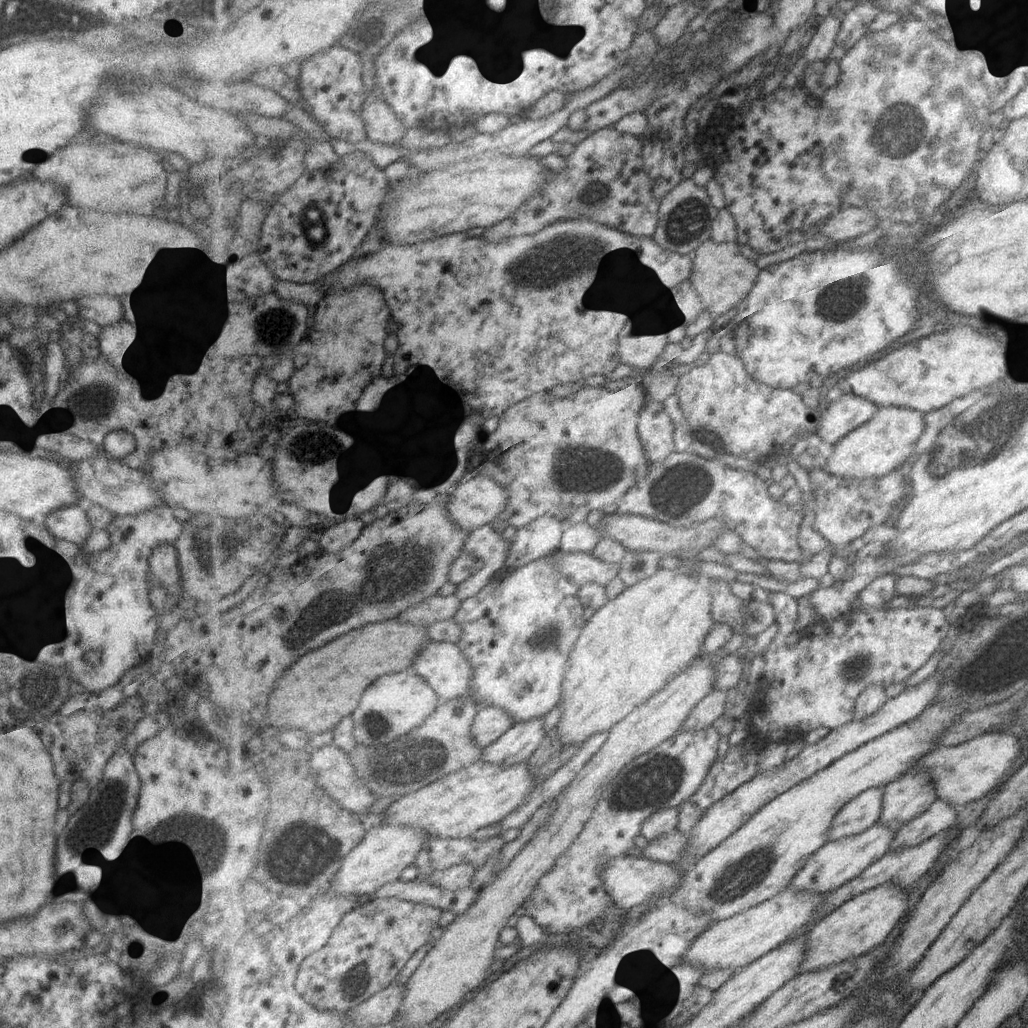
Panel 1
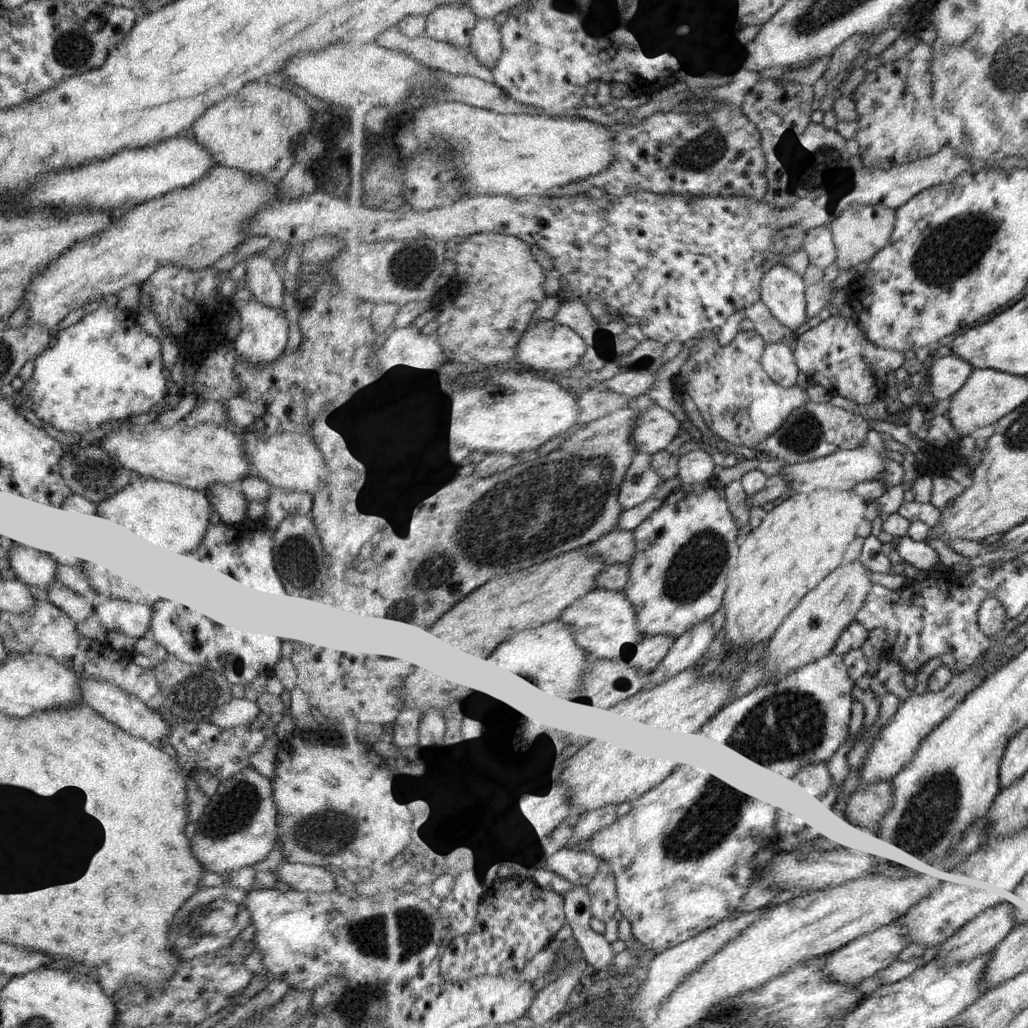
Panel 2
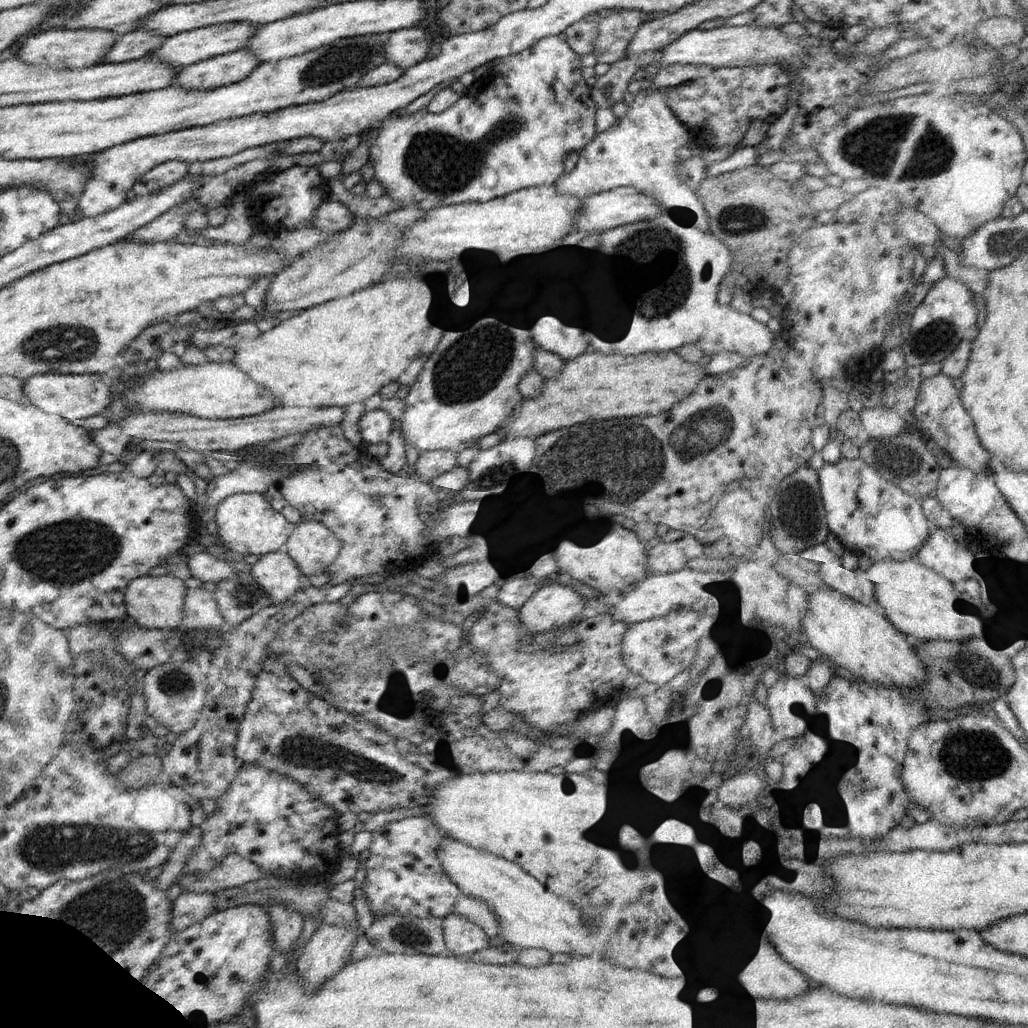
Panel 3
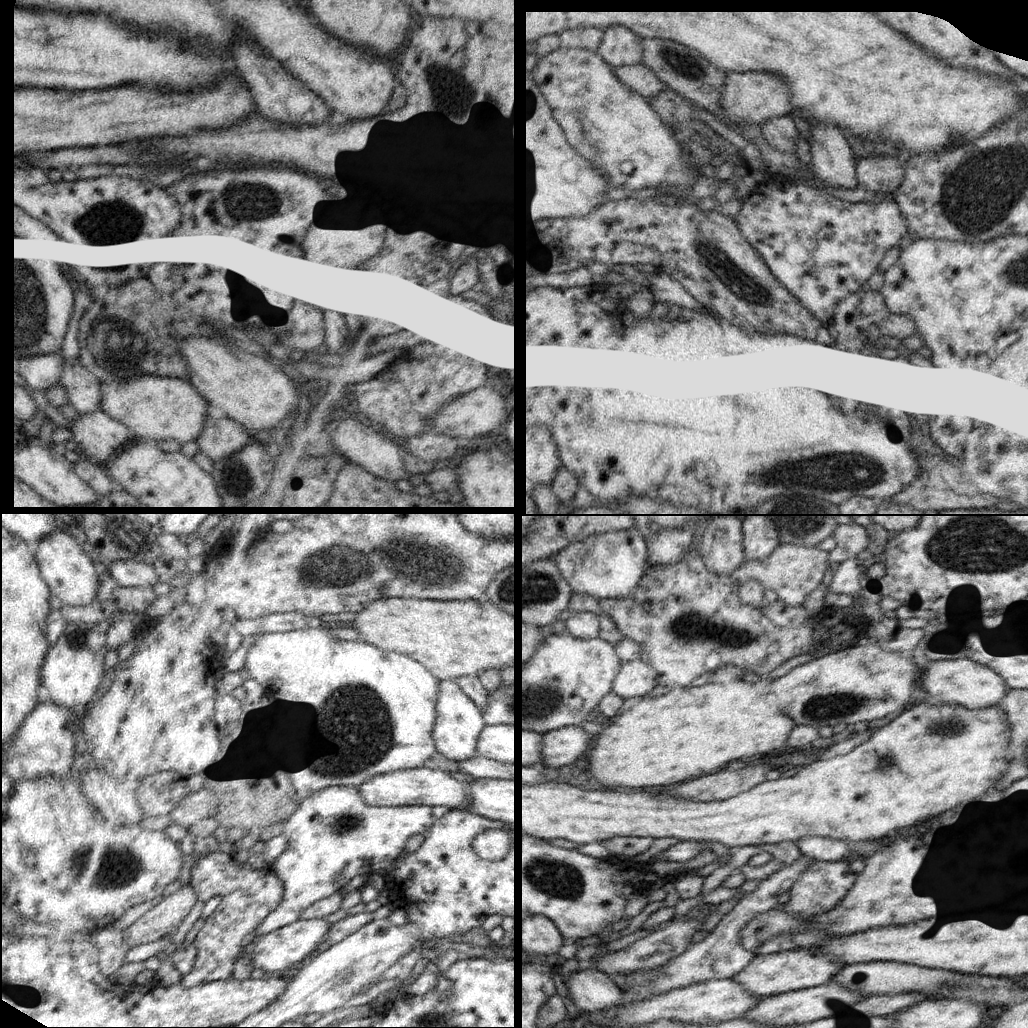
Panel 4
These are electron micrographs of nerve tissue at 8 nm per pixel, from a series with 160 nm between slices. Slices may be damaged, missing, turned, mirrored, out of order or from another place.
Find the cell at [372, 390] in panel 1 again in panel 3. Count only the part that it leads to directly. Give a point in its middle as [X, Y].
[550, 607]

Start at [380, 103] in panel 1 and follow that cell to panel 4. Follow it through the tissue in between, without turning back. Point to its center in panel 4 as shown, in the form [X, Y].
[618, 48]

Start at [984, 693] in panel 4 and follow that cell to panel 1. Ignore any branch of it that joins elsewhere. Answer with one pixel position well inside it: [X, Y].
[874, 452]

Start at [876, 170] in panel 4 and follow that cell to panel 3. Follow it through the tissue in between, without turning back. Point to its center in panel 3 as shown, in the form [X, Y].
[186, 909]

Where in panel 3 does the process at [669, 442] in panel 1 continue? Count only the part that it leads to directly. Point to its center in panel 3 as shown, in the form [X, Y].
[312, 543]

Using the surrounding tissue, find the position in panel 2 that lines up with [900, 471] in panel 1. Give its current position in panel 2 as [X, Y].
[993, 432]

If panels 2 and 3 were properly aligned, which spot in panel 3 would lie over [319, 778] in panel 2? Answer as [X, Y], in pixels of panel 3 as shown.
[860, 330]

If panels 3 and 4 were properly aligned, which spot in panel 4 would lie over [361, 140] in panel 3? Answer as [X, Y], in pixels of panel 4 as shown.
[618, 906]

